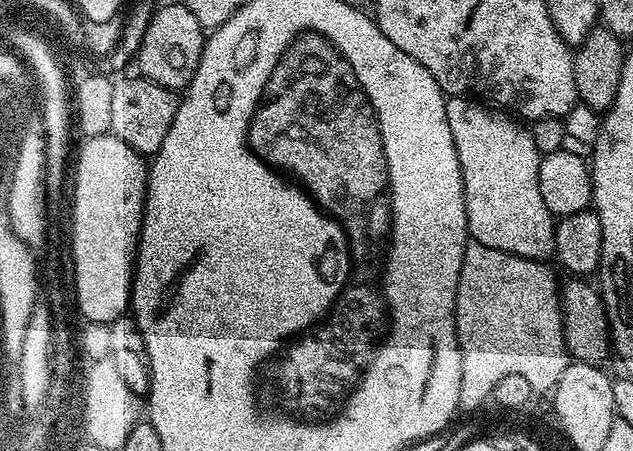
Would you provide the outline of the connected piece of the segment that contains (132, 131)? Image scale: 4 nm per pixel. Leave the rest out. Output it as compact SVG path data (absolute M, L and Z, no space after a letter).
M123 76L115 82L115 88L113 90L113 120L111 121L110 131L116 138L129 144L130 147L133 147L140 154L153 156L160 150L161 144L164 143L169 125L173 124L173 116L177 116L180 99L177 97L176 91L165 88L156 82L151 82L148 78L142 76L131 77Z

